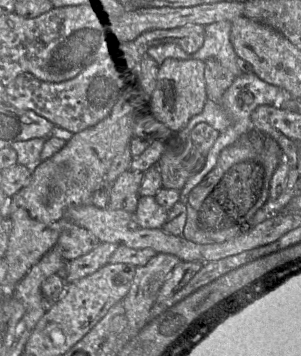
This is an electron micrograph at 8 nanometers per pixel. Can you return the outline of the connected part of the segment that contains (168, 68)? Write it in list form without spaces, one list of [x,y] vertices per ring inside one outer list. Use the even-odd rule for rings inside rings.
[[[167,58],[164,60],[152,81],[141,114],[163,126],[167,131],[175,131],[183,126],[203,110],[208,100],[204,70],[204,62],[198,59]]]

